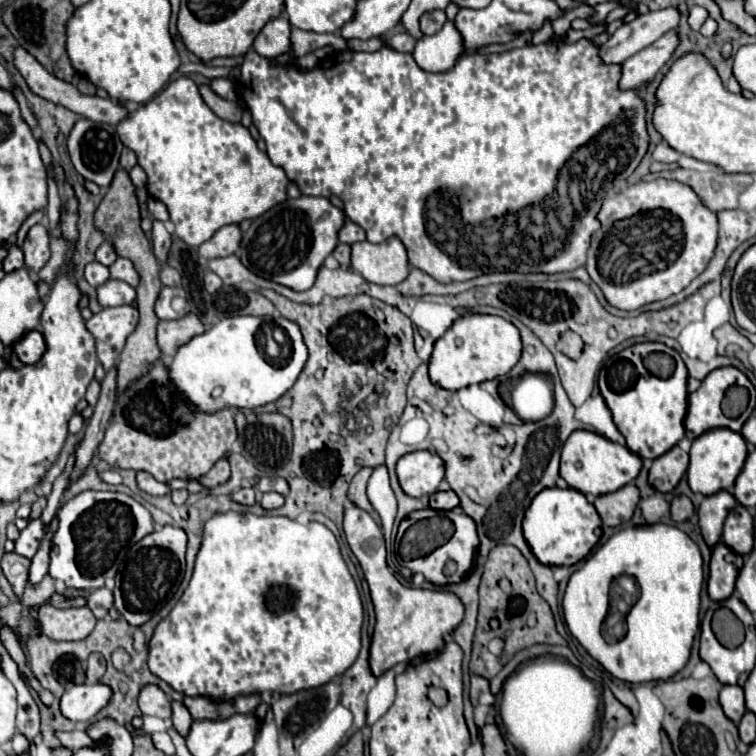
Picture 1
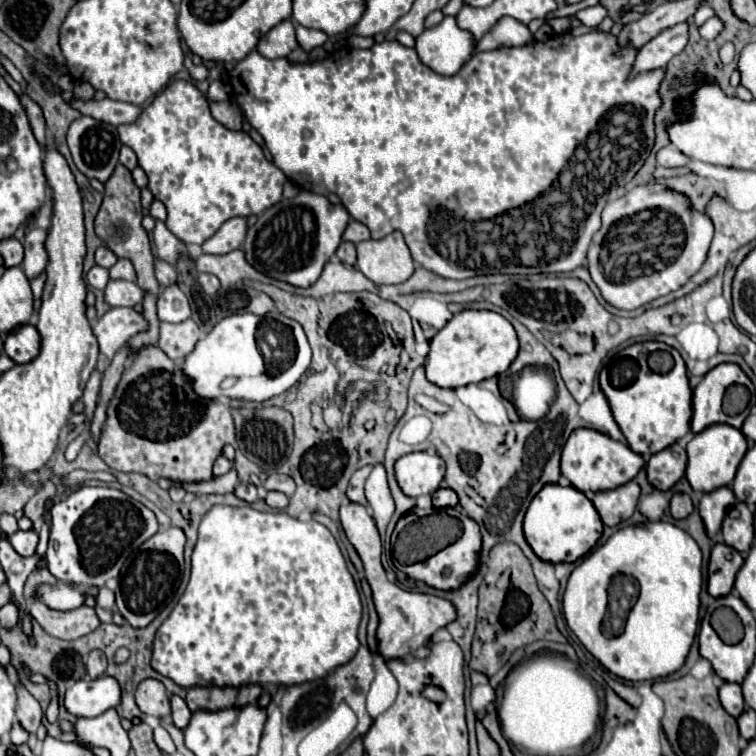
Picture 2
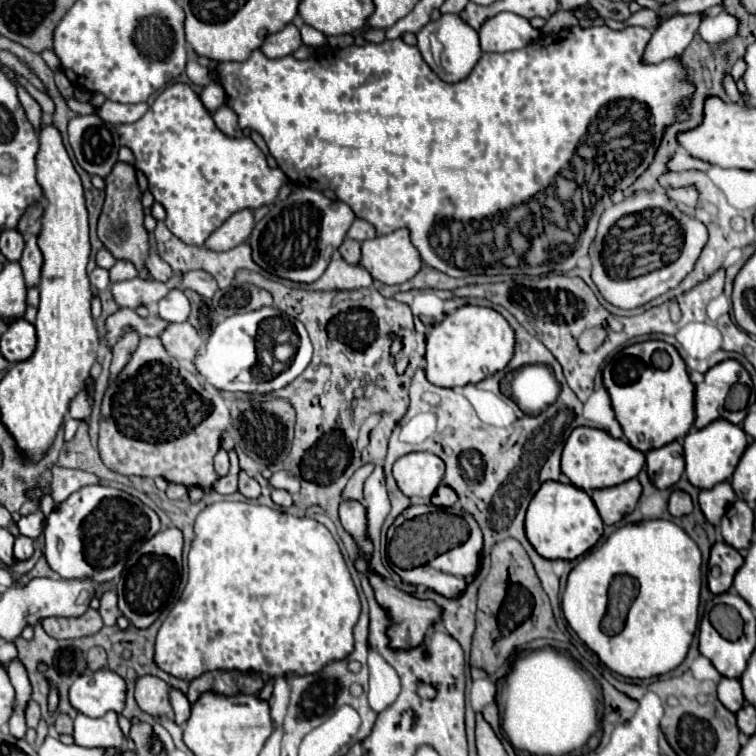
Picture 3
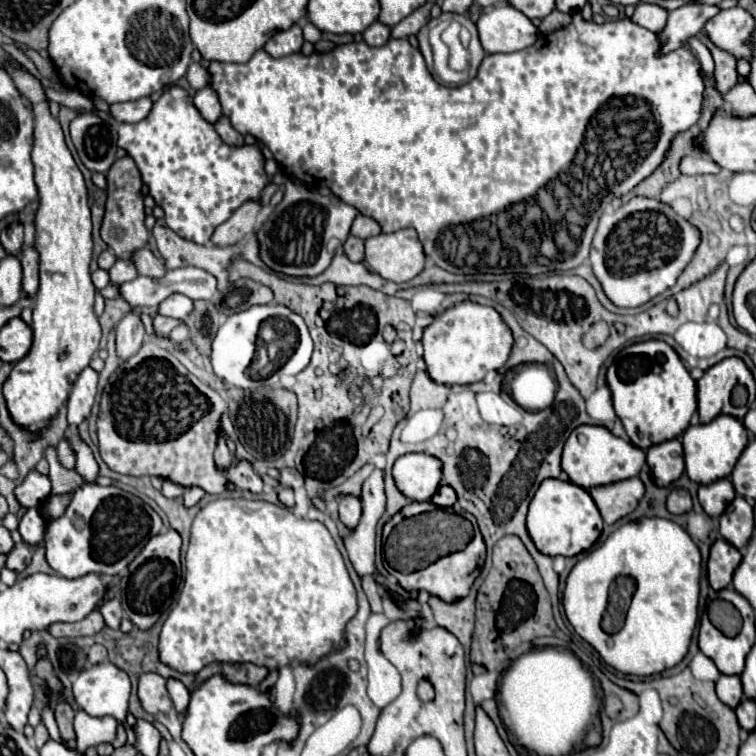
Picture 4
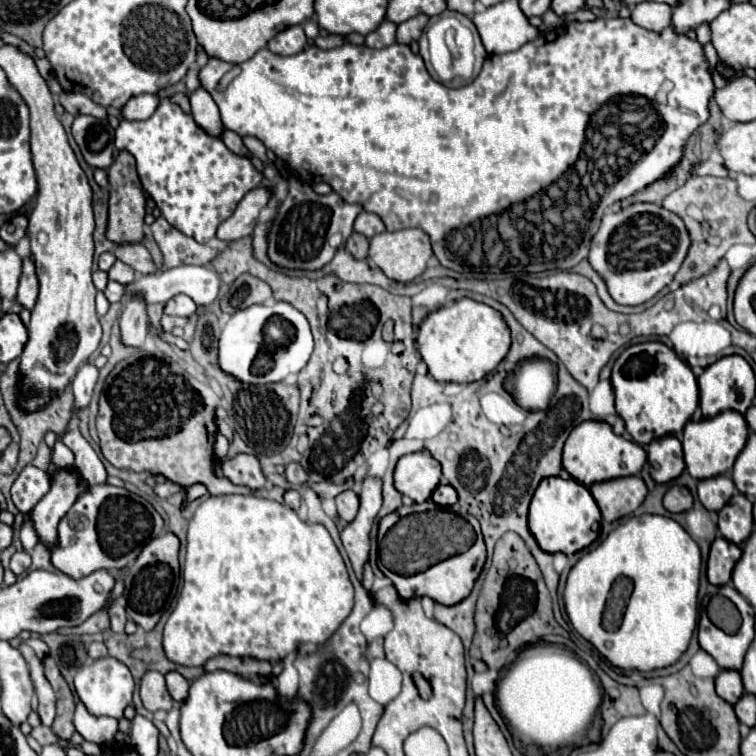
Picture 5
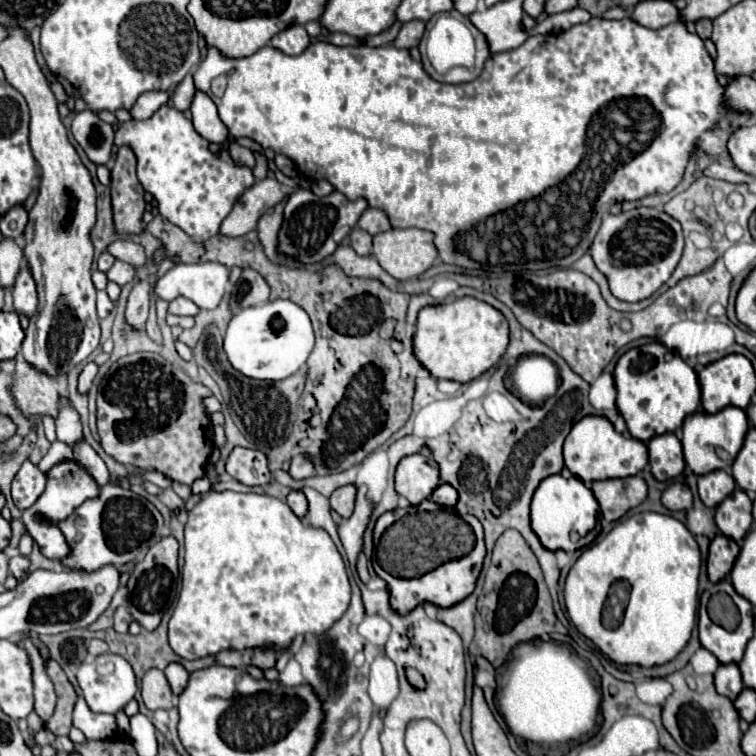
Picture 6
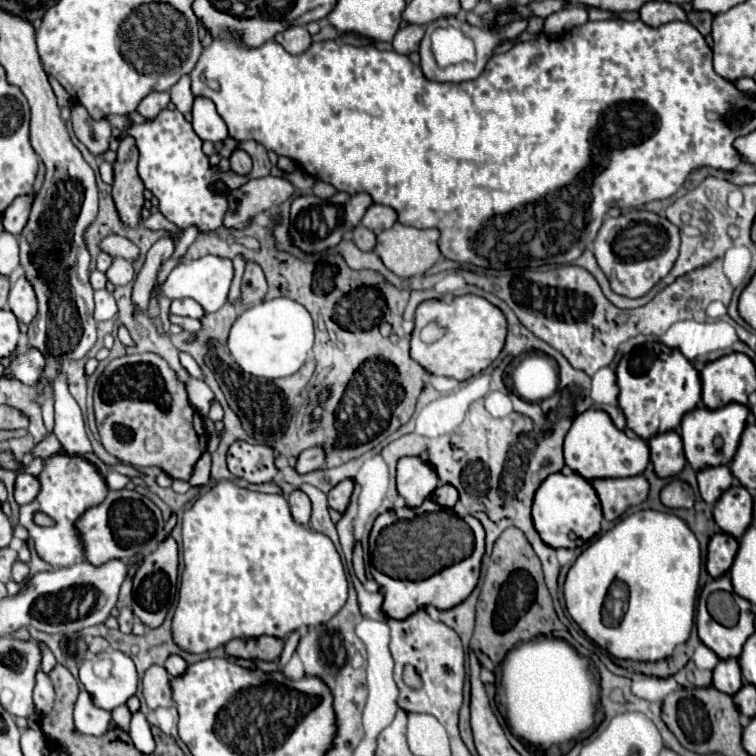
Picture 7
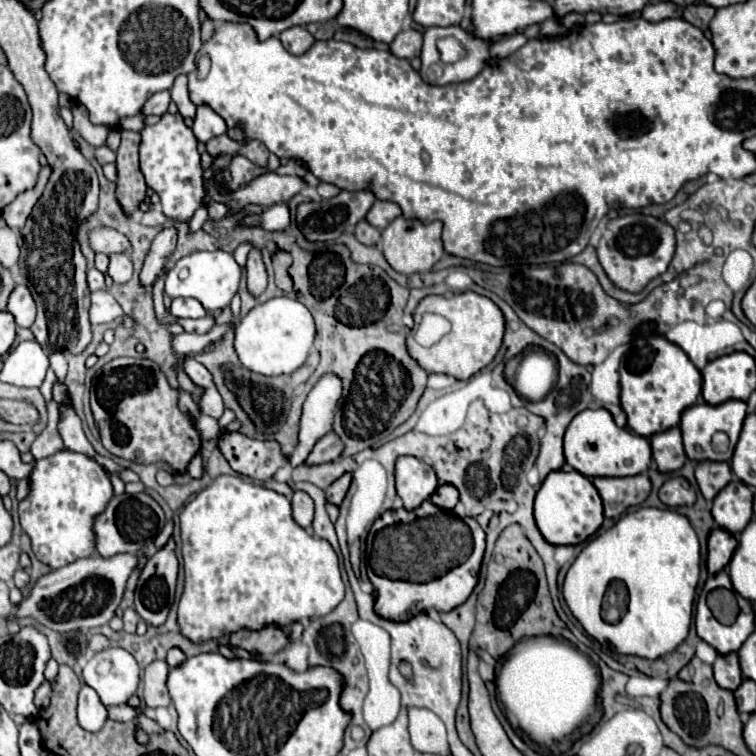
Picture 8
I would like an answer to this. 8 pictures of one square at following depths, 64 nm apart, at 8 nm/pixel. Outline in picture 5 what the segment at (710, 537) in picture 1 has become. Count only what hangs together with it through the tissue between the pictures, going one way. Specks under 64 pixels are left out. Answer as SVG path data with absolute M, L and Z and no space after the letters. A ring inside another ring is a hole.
M724 474L698 482L698 498L710 512L718 512L720 508L724 508L724 504L728 504L728 500L734 496L734 490L736 486Z

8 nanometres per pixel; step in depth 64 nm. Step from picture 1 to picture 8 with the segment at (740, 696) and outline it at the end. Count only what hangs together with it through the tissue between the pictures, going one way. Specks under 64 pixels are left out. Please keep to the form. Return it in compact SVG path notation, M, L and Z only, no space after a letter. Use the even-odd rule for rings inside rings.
M730 652L728 656L718 656L714 662L714 678L716 684L724 690L736 690L742 684L742 672L738 664L738 654Z

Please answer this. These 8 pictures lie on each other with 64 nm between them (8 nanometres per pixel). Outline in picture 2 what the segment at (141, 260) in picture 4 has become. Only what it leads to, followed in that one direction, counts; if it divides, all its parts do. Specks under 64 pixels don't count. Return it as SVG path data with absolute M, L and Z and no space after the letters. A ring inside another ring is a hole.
M156 258L156 278L158 278L160 286L166 288L166 286L172 286L178 280L178 274L176 274L174 266L170 266L168 262Z

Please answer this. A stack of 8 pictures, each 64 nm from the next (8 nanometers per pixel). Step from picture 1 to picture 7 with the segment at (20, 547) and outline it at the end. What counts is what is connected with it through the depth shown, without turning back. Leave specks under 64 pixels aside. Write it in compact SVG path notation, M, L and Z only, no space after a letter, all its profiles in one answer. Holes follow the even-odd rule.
M16 560L14 566L12 566L12 580L22 584L28 580L28 564L22 562L22 560Z

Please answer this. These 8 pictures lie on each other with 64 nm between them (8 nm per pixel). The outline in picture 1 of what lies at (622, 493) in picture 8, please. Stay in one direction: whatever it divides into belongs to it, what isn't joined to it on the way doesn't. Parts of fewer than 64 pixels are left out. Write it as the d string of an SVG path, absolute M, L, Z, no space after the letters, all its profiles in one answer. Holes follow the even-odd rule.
M626 484L620 492L610 492L608 496L598 496L594 506L606 526L620 526L628 522L638 504L638 488L634 484Z

